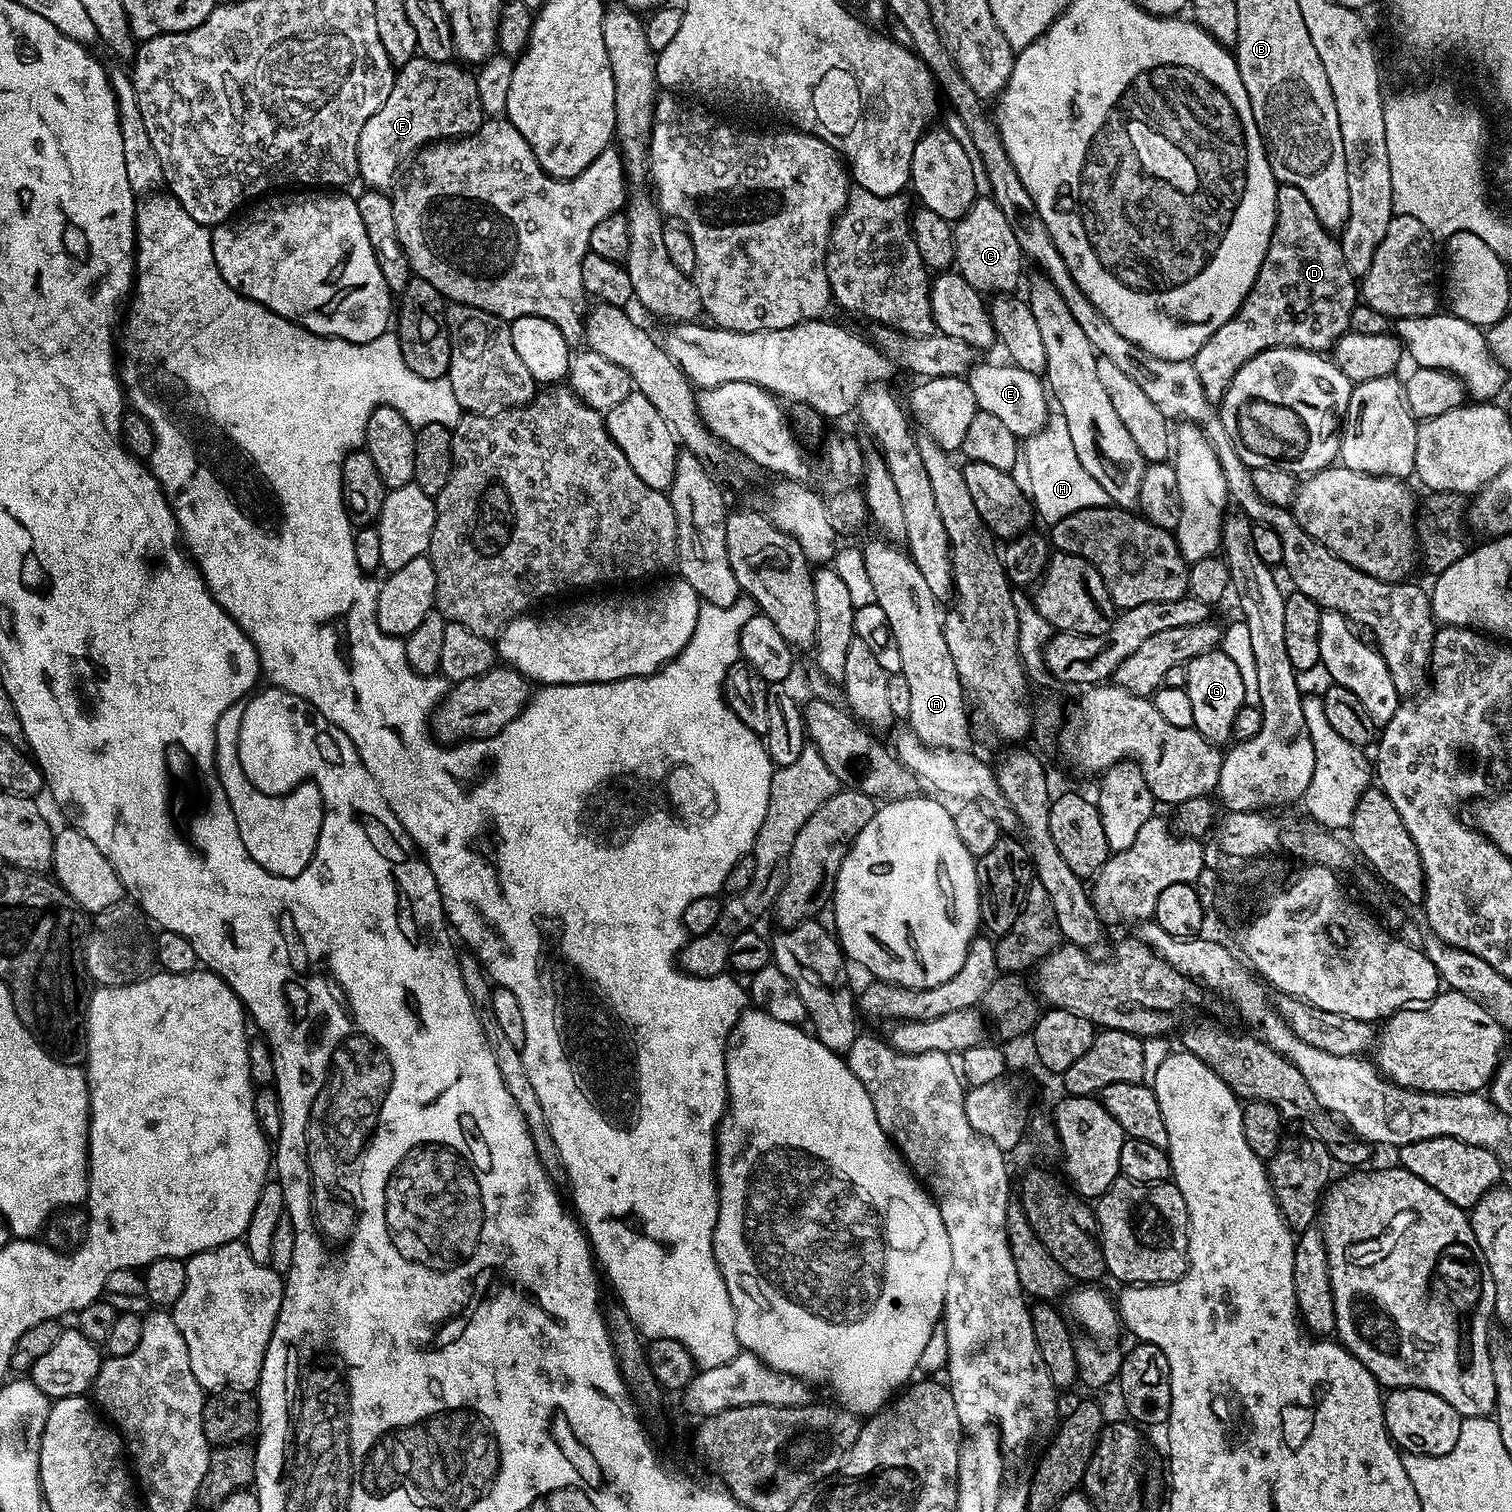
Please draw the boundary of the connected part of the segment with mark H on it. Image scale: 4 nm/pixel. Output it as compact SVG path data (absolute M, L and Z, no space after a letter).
M1059 412L1053 413L1042 430L1025 439L1022 446L1022 460L1026 462L1028 492L1033 509L1051 526L1069 514L1088 508L1105 507L1109 503L1108 495L1090 474L1086 473L1075 453L1074 442L1070 442L1070 430L1066 418Z

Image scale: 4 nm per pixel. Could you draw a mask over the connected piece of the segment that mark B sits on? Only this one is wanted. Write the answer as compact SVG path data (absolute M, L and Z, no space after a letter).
M1238 10L1238 38L1234 45L1234 55L1238 74L1242 78L1242 86L1246 86L1246 94L1250 98L1250 106L1254 114L1254 122L1264 139L1264 149L1270 162L1270 170L1276 175L1280 184L1298 186L1310 206L1314 206L1314 214L1318 214L1318 222L1329 230L1343 229L1350 214L1350 186L1346 182L1346 150L1342 150L1342 130L1338 126L1338 110L1334 106L1334 94L1330 90L1330 78L1326 78L1326 69L1322 66L1322 58L1318 58L1318 50L1314 50L1314 42L1310 42L1310 30L1306 30L1306 22L1302 18L1302 10L1292 10L1292 20L1282 24L1282 18L1274 18L1272 22L1244 22L1244 10Z

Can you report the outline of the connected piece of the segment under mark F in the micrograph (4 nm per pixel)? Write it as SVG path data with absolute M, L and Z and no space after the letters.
M417 54L398 68L390 98L362 126L356 147L359 179L364 179L372 190L391 189L401 175L403 160L411 161L427 145L477 132L485 119L482 102L478 102L476 77L471 71L459 68L456 62L427 60Z

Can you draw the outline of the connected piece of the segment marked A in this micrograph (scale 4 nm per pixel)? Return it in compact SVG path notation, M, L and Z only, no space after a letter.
M875 539L868 545L864 544L862 549L873 586L871 595L874 603L882 606L882 614L886 614L894 642L898 642L898 654L902 658L899 675L904 676L906 686L910 686L907 727L926 746L965 751L972 740L973 725L966 707L964 687L960 685L954 658L950 658L950 646L946 646L941 605L934 598L926 578L922 578L922 570L918 570L911 555L887 539Z

